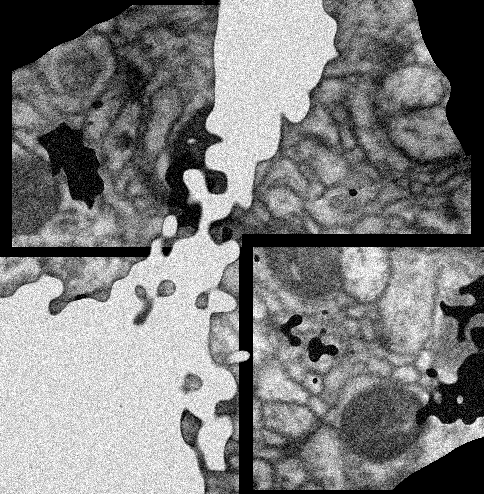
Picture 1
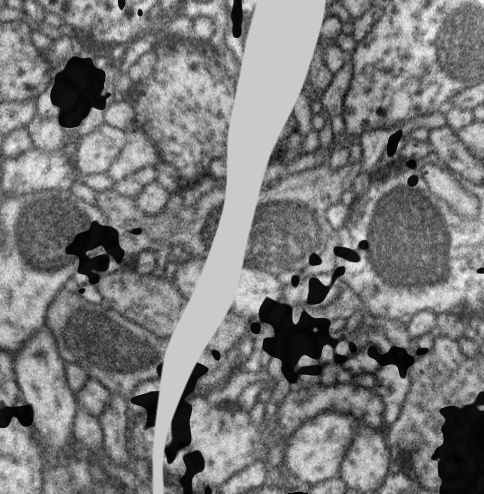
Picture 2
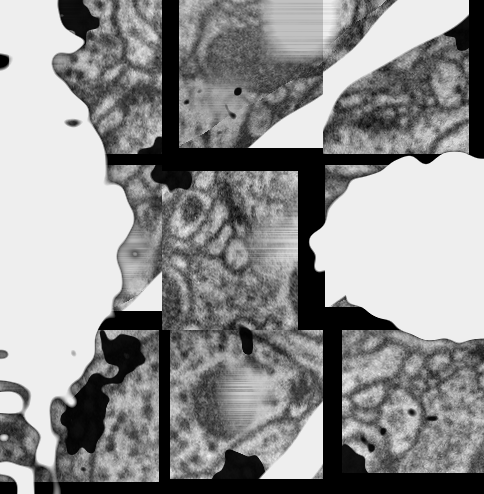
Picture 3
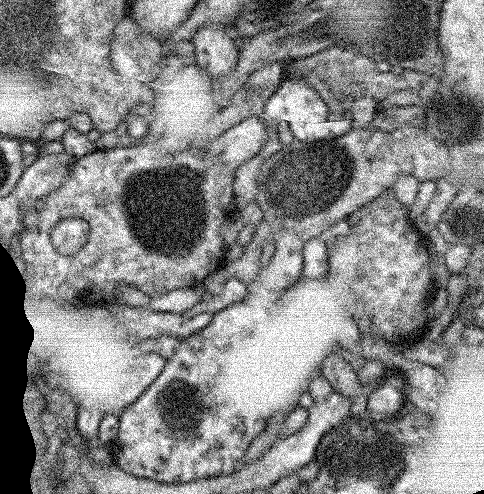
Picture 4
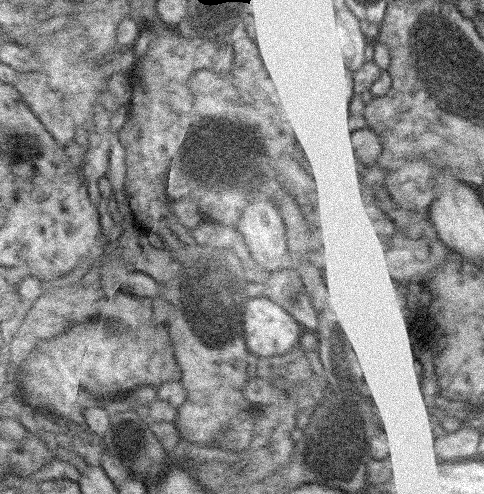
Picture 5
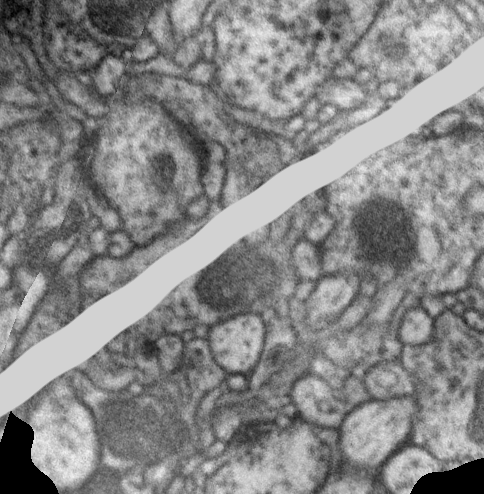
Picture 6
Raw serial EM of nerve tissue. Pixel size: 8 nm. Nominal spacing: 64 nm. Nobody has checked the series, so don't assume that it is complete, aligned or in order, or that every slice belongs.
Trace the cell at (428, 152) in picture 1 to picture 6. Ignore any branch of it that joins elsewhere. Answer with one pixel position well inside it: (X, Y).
(373, 429)

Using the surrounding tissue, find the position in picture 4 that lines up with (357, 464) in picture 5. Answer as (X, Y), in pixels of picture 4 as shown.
(408, 0)

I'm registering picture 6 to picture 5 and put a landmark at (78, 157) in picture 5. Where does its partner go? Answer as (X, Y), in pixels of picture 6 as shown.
(346, 74)

